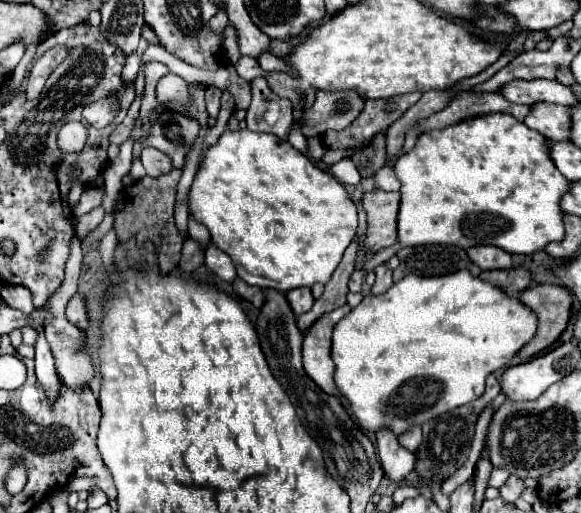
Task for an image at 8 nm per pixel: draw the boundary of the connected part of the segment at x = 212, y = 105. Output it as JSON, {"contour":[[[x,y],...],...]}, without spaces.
{"contour":[[[206,86],[206,106],[208,106],[208,114],[216,118],[220,110],[220,88]]]}

